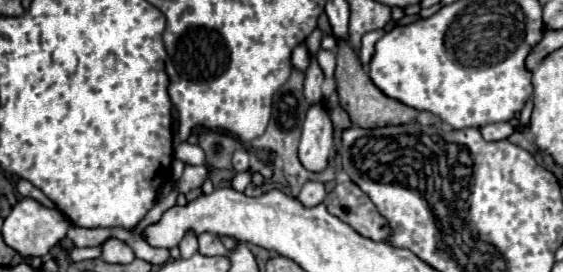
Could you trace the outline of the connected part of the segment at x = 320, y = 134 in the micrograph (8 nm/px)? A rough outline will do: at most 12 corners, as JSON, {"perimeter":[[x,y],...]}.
{"perimeter":[[329,103],[307,109],[299,161],[323,171],[333,149]]}

